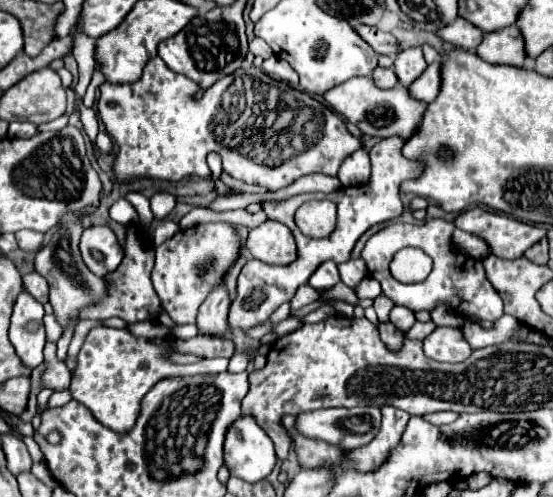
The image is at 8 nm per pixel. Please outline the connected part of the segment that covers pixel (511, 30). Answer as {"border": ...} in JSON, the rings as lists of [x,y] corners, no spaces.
{"border":[[[507,26],[503,30],[487,32],[483,36],[483,42],[477,48],[477,56],[491,64],[523,66],[525,50],[523,50],[523,38],[517,26]]]}

